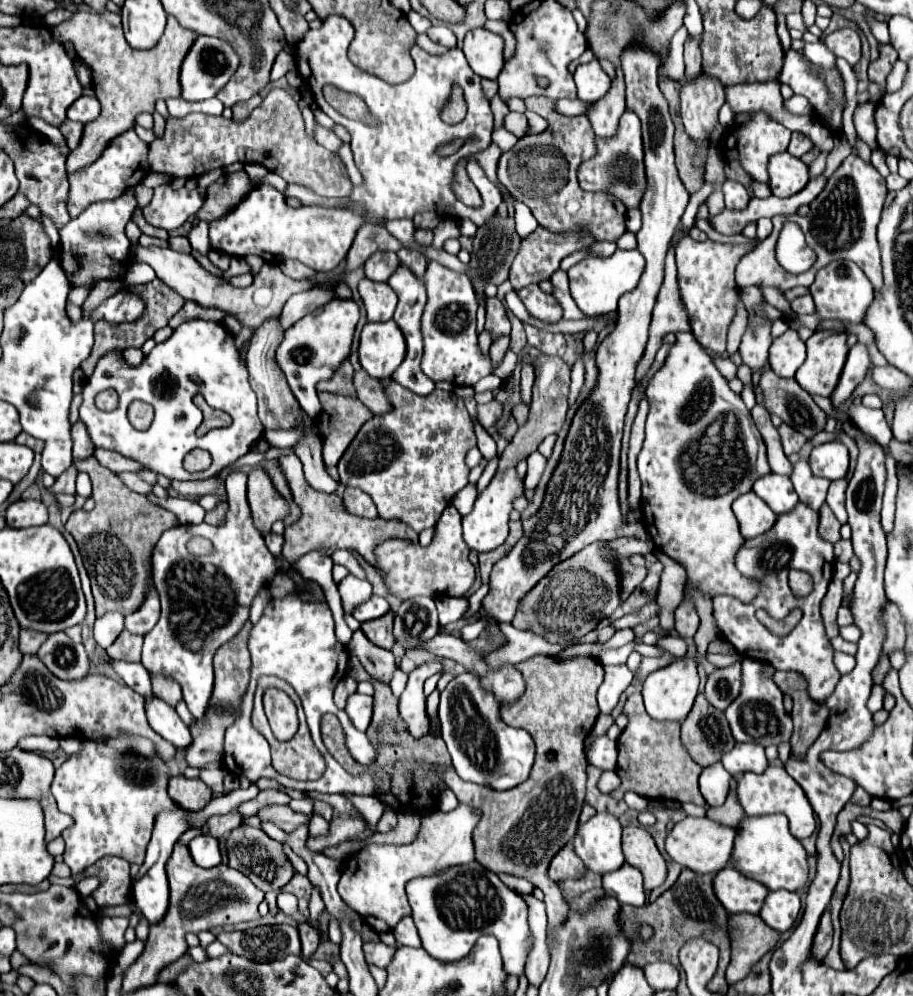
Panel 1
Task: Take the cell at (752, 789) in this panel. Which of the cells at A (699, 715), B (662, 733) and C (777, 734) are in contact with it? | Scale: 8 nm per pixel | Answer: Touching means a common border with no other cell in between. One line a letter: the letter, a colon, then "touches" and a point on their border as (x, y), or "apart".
A: apart
B: apart
C: apart

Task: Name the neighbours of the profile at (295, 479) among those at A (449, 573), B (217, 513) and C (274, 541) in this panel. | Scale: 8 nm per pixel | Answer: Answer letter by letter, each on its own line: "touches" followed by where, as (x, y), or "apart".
A: touches (391, 539)
B: apart
C: touches (283, 543)

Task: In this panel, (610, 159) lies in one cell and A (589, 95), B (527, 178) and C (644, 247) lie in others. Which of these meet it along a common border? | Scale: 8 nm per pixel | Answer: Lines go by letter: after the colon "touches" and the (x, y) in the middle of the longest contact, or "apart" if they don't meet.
A: apart
B: touches (596, 190)
C: touches (643, 152)

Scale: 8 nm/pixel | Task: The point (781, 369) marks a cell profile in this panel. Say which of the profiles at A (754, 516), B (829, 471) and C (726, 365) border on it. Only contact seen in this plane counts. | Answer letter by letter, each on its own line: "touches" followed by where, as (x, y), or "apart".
A: apart
B: apart
C: apart

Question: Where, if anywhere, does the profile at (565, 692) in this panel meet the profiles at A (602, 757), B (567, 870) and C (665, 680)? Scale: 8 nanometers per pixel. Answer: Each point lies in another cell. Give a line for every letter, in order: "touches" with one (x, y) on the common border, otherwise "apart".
A: touches (585, 757)
B: touches (551, 860)
C: apart

